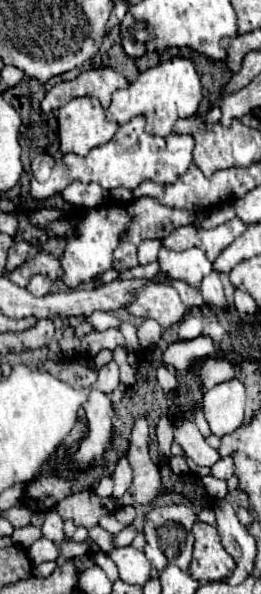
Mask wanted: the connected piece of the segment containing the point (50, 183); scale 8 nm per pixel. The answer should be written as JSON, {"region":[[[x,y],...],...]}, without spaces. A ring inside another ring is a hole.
{"region":[[[137,115],[129,123],[121,125],[109,143],[91,149],[85,157],[67,153],[57,161],[47,153],[37,155],[31,163],[31,195],[35,199],[47,199],[53,193],[63,191],[71,181],[99,183],[107,191],[115,187],[127,187],[133,191],[145,179],[167,185],[189,169],[189,165],[193,163],[191,151],[193,151],[191,135],[177,135],[177,133],[171,133],[167,137],[151,135],[145,131],[143,115]]]}

